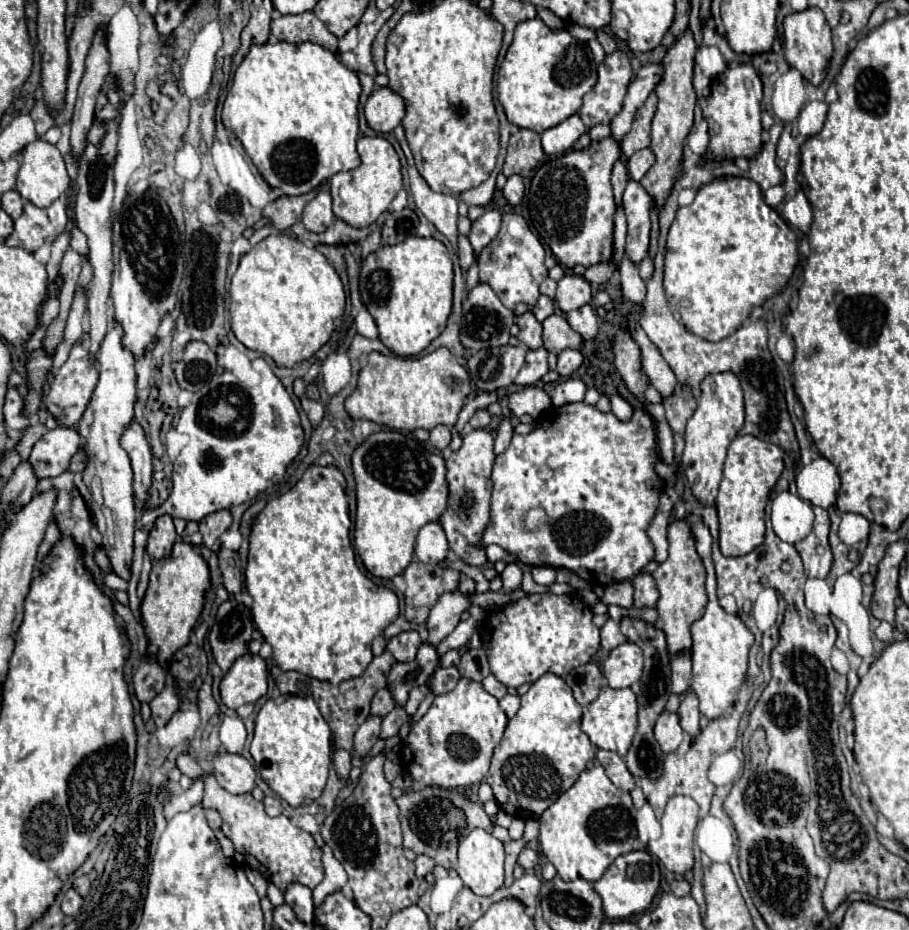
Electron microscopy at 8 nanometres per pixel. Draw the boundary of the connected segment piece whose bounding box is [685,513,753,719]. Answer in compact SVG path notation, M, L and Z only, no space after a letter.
M687 513L685 519L689 521L689 527L695 535L697 541L697 553L703 559L705 571L707 571L707 595L709 603L705 609L705 615L697 619L691 627L693 635L693 681L691 687L695 689L699 697L699 709L707 719L715 719L719 715L725 715L729 705L735 701L735 695L745 681L747 673L747 653L749 647L753 645L753 633L747 629L747 625L741 621L739 615L727 613L719 603L717 603L717 585L715 579L711 579L711 533L703 525L699 515Z

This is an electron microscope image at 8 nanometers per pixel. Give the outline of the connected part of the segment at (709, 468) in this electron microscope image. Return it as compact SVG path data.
M733 371L711 373L701 381L701 397L693 417L687 421L685 429L685 451L681 457L683 473L687 483L697 499L703 503L715 503L717 489L721 483L725 453L729 443L737 437L737 431L743 427L743 389Z

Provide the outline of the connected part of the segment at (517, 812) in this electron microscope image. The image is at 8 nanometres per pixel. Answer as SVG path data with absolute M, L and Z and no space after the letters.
M553 673L539 677L521 697L521 707L517 715L509 719L501 743L495 747L491 769L487 771L487 783L491 785L495 799L505 813L521 819L539 817L551 803L555 803L555 799L559 799L561 793L565 793L577 781L579 773L595 757L595 747L581 731L581 713L583 707L579 707L575 701L571 687L567 687L567 683Z

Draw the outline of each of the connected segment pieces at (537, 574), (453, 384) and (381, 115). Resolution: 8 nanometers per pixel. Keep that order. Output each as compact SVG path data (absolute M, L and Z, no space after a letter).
M535 567L535 569L533 569L533 579L535 579L535 583L539 583L539 585L551 585L555 579L553 579L553 577L547 577L547 573L553 575L553 569L549 569L549 567Z
M439 347L423 357L399 357L369 353L367 365L359 373L357 389L347 397L345 409L353 419L369 419L391 429L413 431L417 427L431 431L435 425L453 427L465 397L471 393L471 381L453 353Z
M375 87L363 111L373 131L389 133L401 123L405 115L405 101L391 87Z

